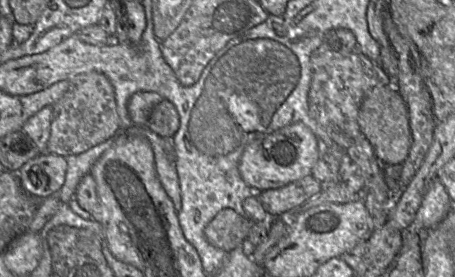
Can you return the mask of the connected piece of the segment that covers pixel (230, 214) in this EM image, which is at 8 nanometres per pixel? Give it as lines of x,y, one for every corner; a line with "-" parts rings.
222,209
206,226
207,241
226,252
231,251
247,239
253,221
233,209

